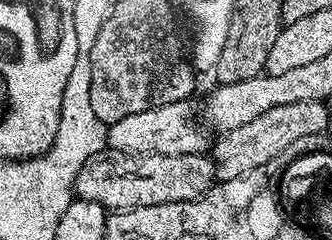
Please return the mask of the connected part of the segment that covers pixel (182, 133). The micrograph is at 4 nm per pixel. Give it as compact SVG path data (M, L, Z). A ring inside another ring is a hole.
M181 100L144 110L140 114L128 114L128 118L120 118L120 122L107 127L106 142L109 150L130 155L203 153L207 149L208 140L206 144L206 138L194 118L191 106L191 103Z

